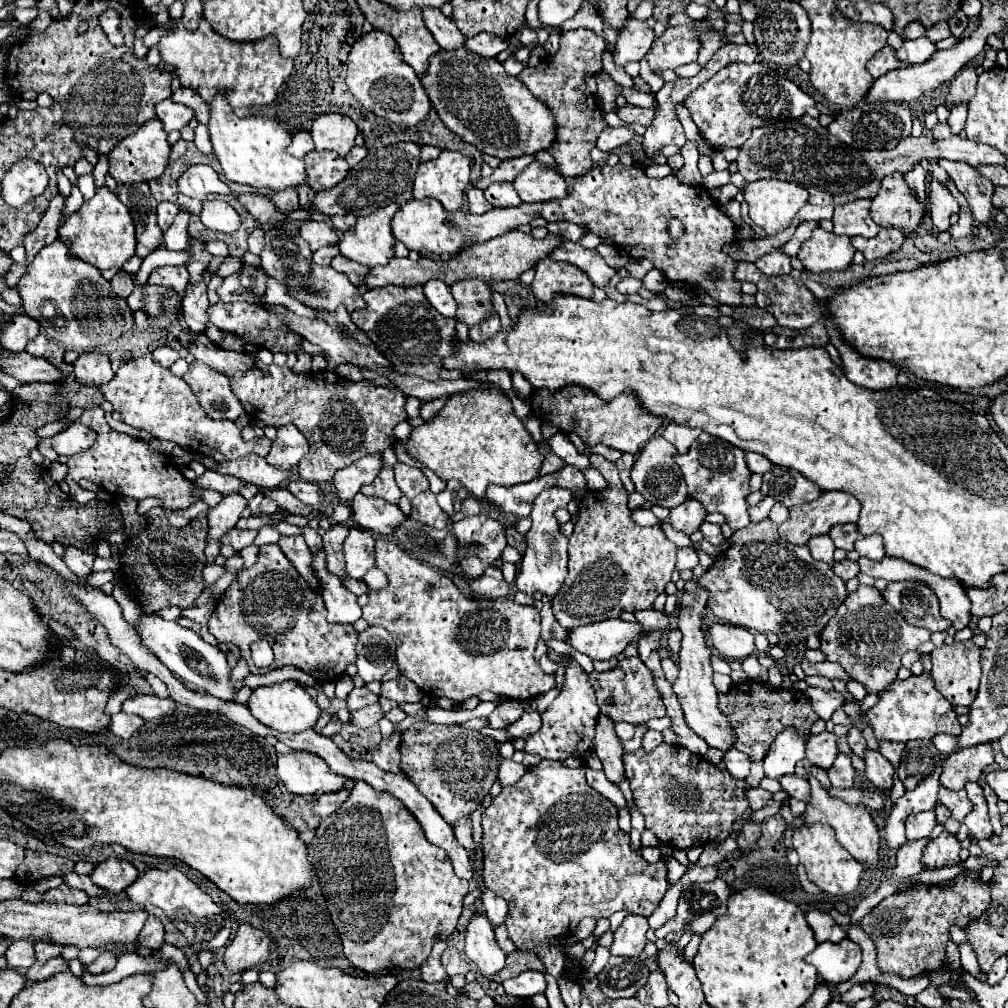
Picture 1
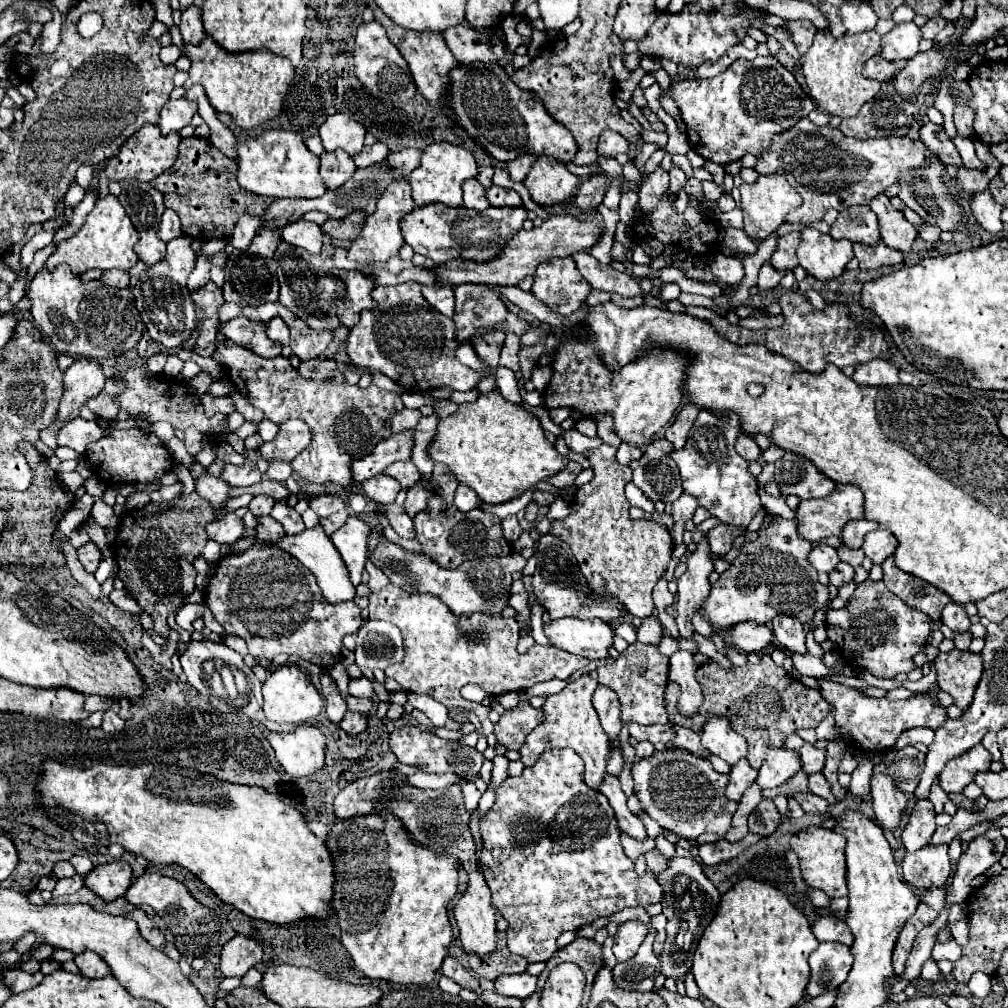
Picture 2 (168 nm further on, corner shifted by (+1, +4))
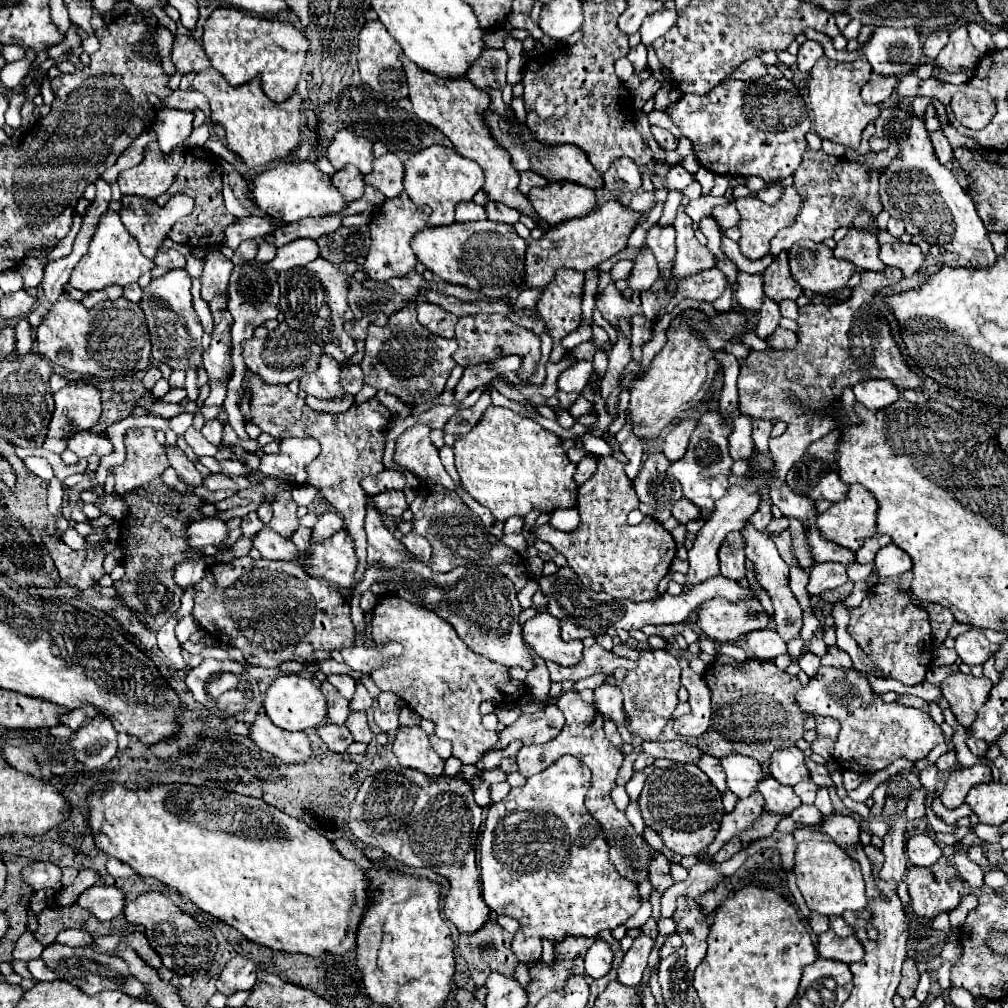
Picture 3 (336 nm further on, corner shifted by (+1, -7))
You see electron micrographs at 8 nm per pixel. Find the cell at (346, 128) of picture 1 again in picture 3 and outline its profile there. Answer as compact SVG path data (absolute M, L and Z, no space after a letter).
M338 130L334 140L330 142L328 150L326 150L328 160L332 162L332 166L336 170L344 168L346 164L356 166L362 174L368 174L372 170L372 142L356 136L354 132L348 130Z

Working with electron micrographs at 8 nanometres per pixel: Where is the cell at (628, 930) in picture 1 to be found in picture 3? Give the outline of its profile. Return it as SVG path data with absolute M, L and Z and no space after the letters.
M640 934L634 938L634 944L632 948L624 954L620 966L618 966L618 980L626 986L636 986L640 984L642 980L642 974L648 966L648 956L650 956L650 950L654 946L654 940L650 940L648 936Z

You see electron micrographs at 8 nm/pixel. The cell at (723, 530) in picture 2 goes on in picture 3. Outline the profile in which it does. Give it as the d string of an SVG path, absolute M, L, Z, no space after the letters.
M730 532L720 550L718 550L718 558L720 558L720 570L726 578L730 580L740 580L746 576L746 552L744 552L744 536L742 532Z

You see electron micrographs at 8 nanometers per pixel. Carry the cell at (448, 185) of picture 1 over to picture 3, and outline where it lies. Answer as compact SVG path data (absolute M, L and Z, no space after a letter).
M430 146L410 156L404 162L404 190L414 204L426 204L432 208L428 218L430 226L448 226L454 222L454 208L462 200L472 200L472 196L482 188L484 172L472 160L460 156L452 148Z

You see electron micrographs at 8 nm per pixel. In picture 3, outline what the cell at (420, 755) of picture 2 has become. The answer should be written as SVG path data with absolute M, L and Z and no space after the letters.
M400 726L392 742L392 752L400 766L424 774L444 774L444 760L432 750L426 732L420 726Z

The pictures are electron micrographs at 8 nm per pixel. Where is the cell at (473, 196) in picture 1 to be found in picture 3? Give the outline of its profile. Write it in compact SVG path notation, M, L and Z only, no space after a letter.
M474 200L460 202L456 206L456 222L468 222L468 220L486 220L484 206L476 204Z

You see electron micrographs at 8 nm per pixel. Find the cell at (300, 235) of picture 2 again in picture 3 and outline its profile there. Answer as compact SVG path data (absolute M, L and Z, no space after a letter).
M298 238L288 242L286 246L280 246L276 252L276 258L272 262L268 262L270 268L274 268L276 272L288 270L288 268L296 268L296 266L306 266L308 262L318 258L318 244L316 240L310 238Z

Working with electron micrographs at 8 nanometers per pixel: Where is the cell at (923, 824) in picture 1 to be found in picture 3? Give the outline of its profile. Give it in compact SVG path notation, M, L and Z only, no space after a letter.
M918 834L918 836L908 838L908 842L906 842L906 856L908 856L910 864L930 866L930 864L934 864L942 856L942 848L930 836Z

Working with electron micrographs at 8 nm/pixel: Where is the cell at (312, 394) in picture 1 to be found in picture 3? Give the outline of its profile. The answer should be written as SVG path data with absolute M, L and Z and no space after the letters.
M250 370L244 372L244 386L250 392L250 408L252 408L252 424L256 424L262 432L270 434L276 440L284 440L290 436L298 436L298 438L314 438L320 442L322 452L318 454L318 458L314 458L314 462L308 466L308 480L306 484L316 486L320 490L320 496L330 502L344 518L344 530L350 532L350 536L356 542L356 556L360 560L358 564L358 572L356 572L356 580L350 588L350 592L354 590L354 586L362 580L362 572L364 572L364 564L366 564L366 532L364 532L364 518L366 518L366 492L360 488L360 480L364 476L372 476L384 470L382 458L384 458L384 442L386 442L386 434L388 434L388 424L392 420L390 410L374 396L362 404L354 402L350 410L342 412L342 414L330 414L330 412L316 412L310 406L306 406L306 402L288 390L288 386L272 386L266 384L260 376L252 374Z

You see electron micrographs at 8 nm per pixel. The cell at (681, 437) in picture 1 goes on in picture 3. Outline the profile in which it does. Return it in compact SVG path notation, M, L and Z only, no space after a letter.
M686 418L668 432L668 436L664 438L664 454L670 462L676 462L684 456L684 452L688 448L688 438L694 428L696 428L696 420Z

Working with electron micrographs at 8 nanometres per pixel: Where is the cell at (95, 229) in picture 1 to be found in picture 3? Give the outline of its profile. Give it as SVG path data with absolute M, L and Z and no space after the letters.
M106 210L100 216L98 228L96 228L96 234L90 242L88 252L82 256L82 260L72 270L70 286L78 288L82 292L92 292L92 290L98 290L98 288L104 288L104 286L110 286L110 284L126 286L126 284L136 282L144 272L150 272L152 266L154 266L154 262L140 254L136 240L130 236L130 232L120 222L118 212Z

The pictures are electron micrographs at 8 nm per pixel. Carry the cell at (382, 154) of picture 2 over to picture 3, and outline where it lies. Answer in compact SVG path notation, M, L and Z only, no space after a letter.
M384 154L372 162L372 172L364 176L364 182L378 188L386 198L394 198L404 190L402 186L404 164L396 154Z

